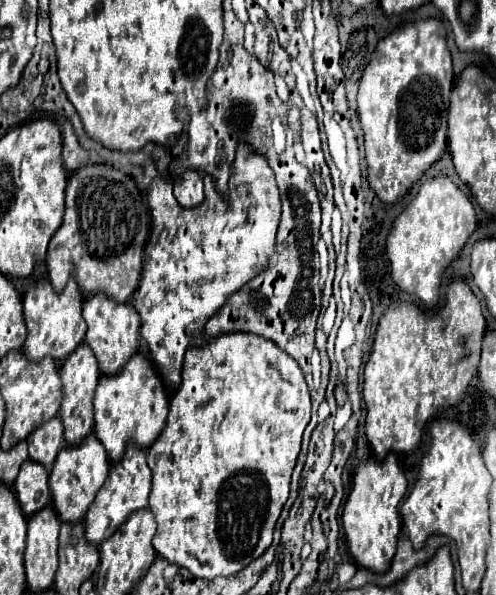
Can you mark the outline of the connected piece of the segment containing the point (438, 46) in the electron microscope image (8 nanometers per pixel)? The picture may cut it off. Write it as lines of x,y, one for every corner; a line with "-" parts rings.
434,17
406,23
378,41
358,89
358,115
364,131
368,183
384,203
394,203
416,183
446,149
446,115
454,71
446,43
446,27

